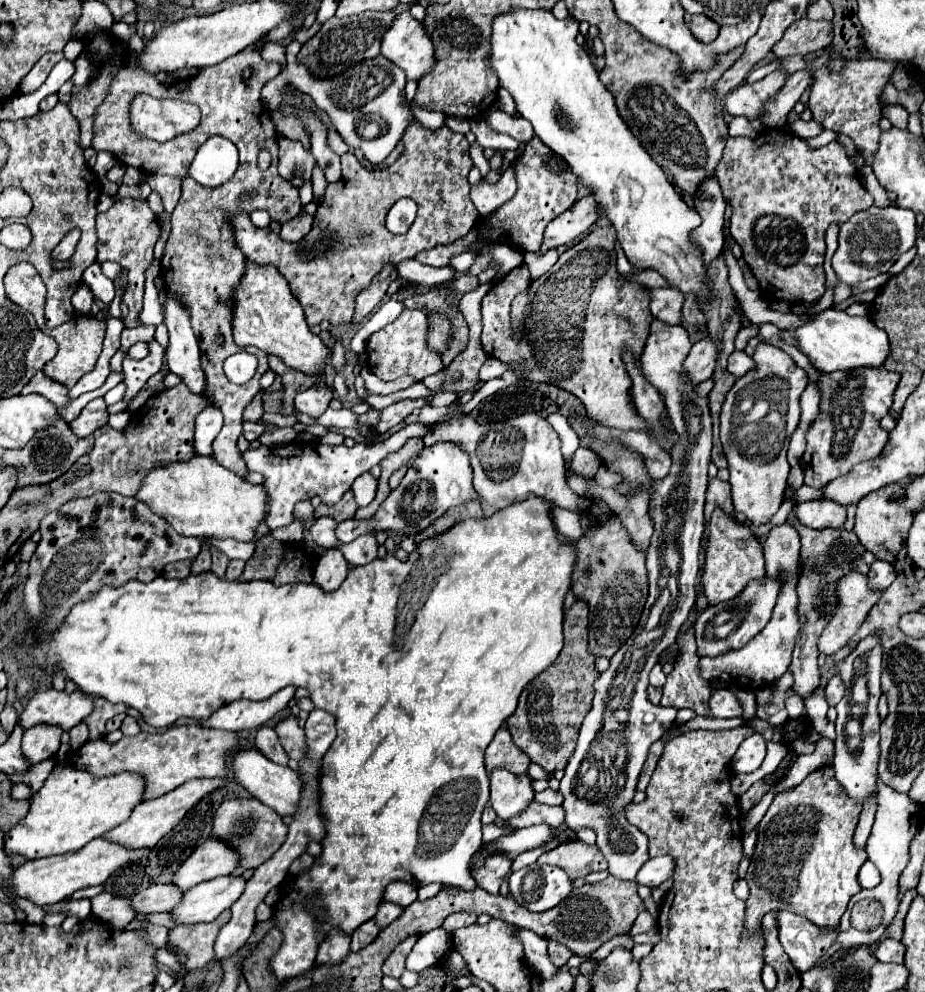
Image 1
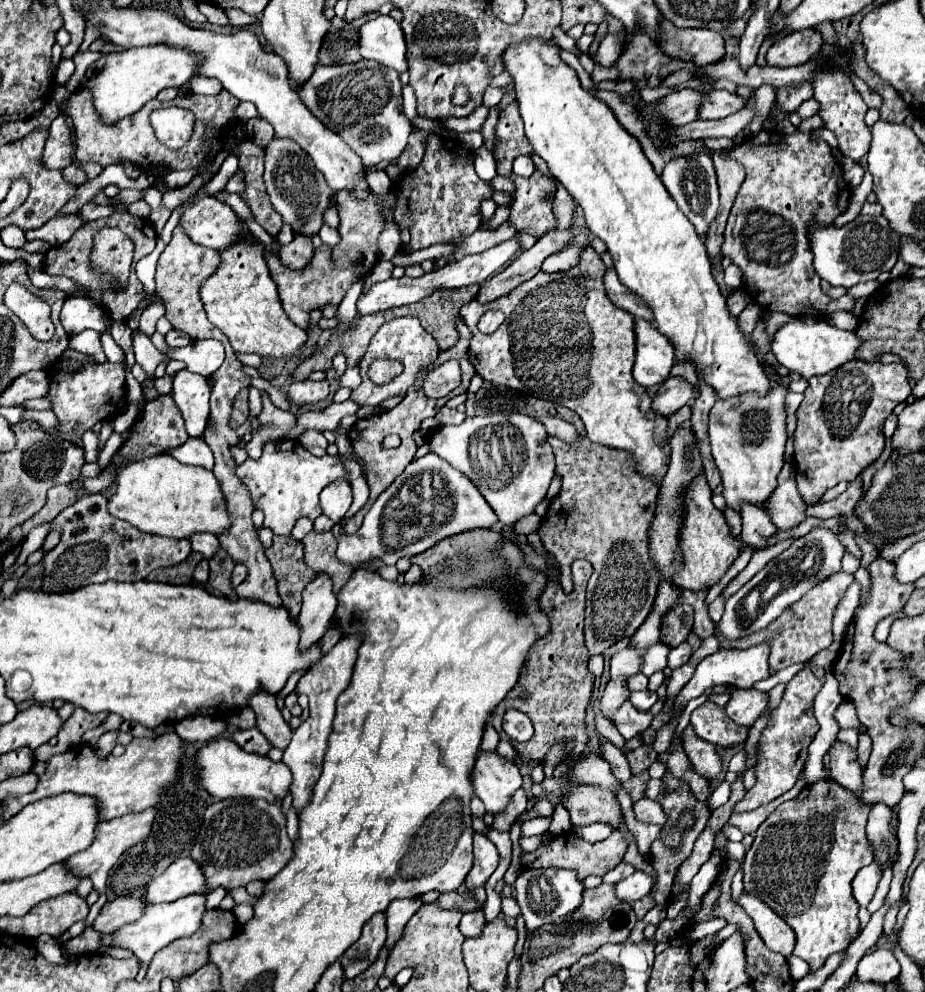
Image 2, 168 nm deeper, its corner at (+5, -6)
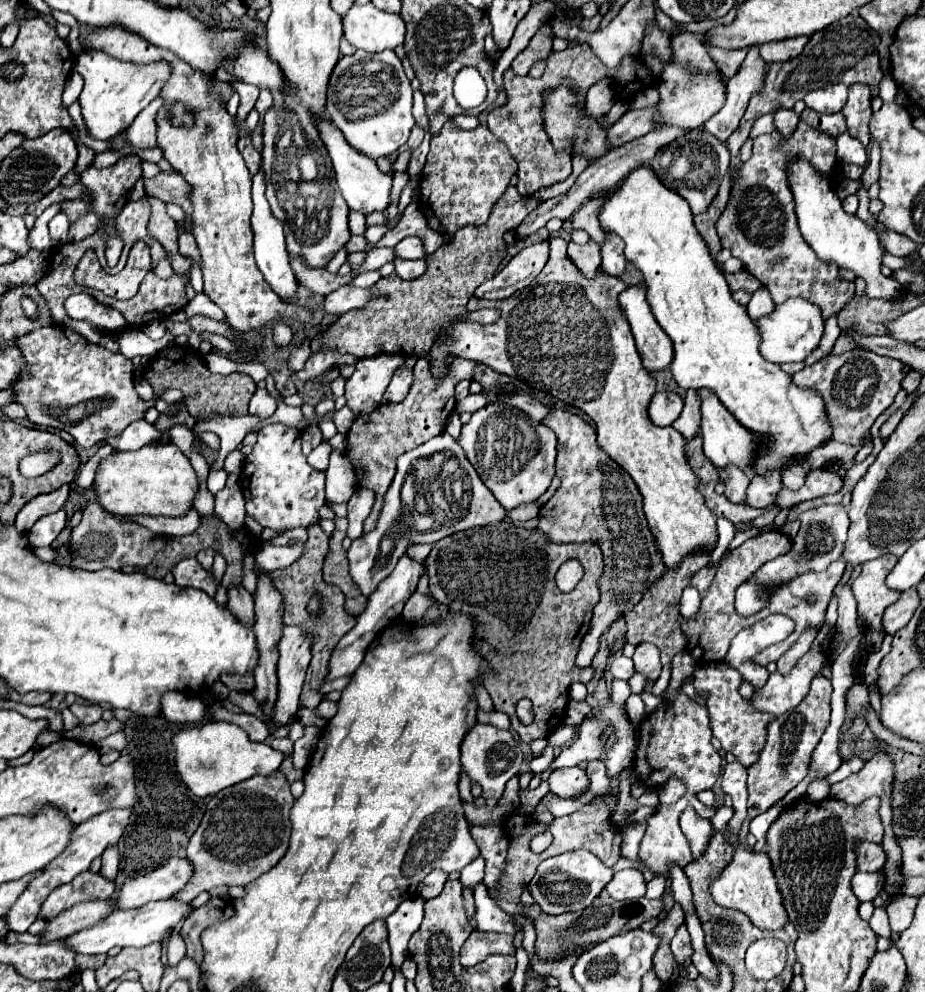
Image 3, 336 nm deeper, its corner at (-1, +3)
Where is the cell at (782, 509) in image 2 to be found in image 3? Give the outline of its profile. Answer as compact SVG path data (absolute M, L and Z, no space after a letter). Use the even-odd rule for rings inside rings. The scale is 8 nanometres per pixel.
M770 469L764 475L756 475L748 487L748 503L750 507L770 507L776 503L776 495L782 489L782 473L778 469Z

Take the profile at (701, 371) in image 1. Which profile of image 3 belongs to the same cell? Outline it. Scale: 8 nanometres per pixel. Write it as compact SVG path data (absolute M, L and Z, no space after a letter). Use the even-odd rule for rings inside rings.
M664 389L664 391L654 393L648 407L648 415L652 423L666 427L666 425L672 425L674 419L682 413L682 407L684 407L684 399L680 397L680 393Z

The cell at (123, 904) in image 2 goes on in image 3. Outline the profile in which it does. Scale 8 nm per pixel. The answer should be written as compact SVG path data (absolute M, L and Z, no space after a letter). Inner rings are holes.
M104 899L104 901L92 901L92 903L80 903L68 911L64 911L64 915L58 915L56 919L48 921L48 927L42 935L42 943L50 943L54 939L60 937L70 937L76 931L94 927L96 923L104 921L110 913L116 911L116 899Z

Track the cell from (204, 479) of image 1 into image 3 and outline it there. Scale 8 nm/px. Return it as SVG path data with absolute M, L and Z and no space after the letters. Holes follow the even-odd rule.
M160 445L160 447L142 447L138 451L118 451L114 455L108 455L100 461L96 471L96 497L100 505L116 515L162 515L162 517L184 517L194 507L194 497L200 489L198 475L194 467L190 465L188 457L174 445Z

